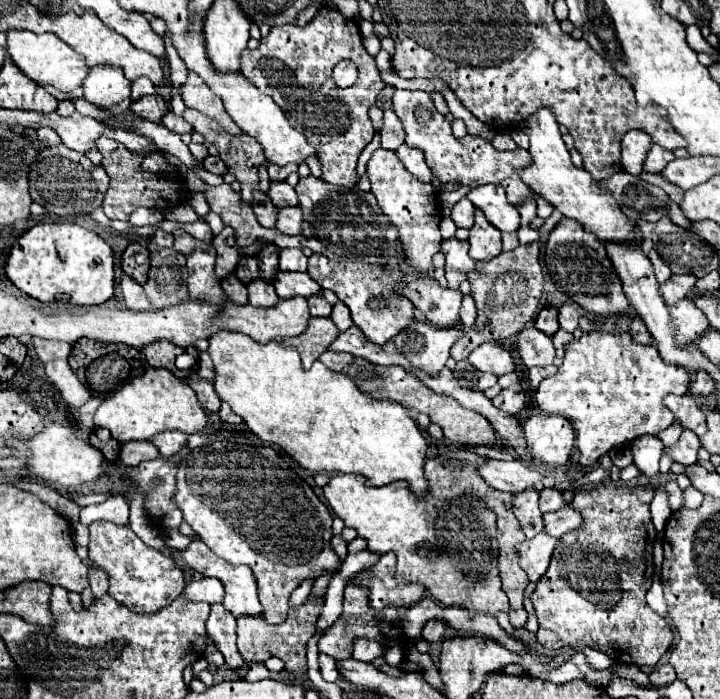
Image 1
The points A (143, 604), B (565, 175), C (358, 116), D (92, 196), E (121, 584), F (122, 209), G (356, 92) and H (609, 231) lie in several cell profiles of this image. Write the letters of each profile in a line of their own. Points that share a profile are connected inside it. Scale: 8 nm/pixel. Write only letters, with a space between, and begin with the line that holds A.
A E
B H
C G
D
F

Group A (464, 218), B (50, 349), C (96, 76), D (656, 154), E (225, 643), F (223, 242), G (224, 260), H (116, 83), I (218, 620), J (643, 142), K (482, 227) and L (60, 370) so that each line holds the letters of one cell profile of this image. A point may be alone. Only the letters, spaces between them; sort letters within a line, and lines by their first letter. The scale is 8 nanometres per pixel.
A
B
C H
D
E I
F G
J
K
L

